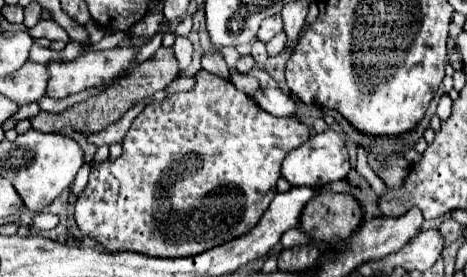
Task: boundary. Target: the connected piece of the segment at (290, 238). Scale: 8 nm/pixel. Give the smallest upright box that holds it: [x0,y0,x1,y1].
[280,228,306,248]

